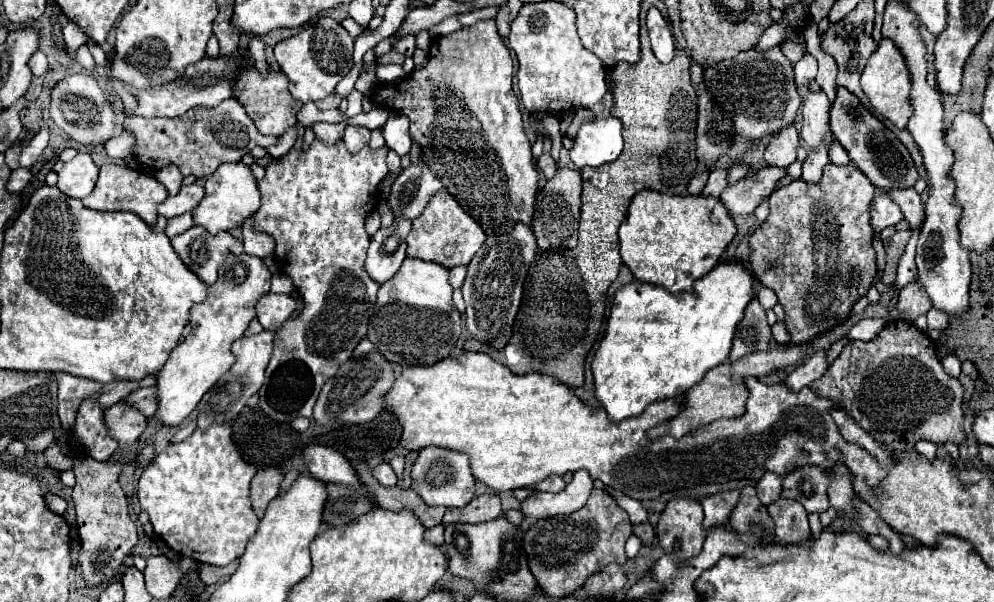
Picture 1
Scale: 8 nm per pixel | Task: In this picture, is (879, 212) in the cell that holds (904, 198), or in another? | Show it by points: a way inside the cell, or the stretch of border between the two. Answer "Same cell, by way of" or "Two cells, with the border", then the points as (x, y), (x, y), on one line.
Two cells, with the border (878, 193), (887, 195), (896, 203), (902, 210), (904, 219)

